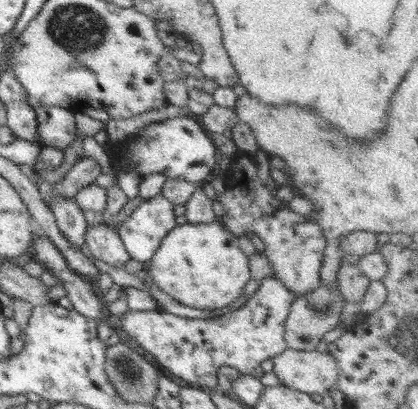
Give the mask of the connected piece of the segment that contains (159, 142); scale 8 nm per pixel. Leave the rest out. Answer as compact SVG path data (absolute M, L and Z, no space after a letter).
M180 116L166 119L162 122L149 124L146 128L139 130L134 136L131 136L127 141L110 141L107 154L111 157L116 172L120 170L136 170L140 174L140 179L143 180L150 174L162 174L166 179L184 179L188 183L198 185L206 184L206 179L210 177L217 169L216 148L210 136L194 116Z

